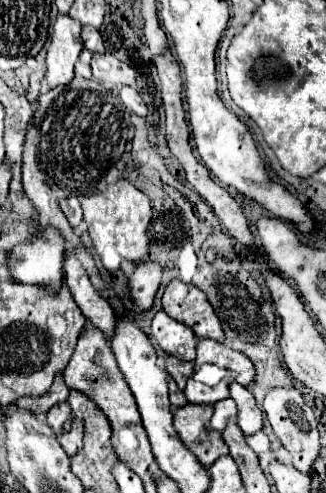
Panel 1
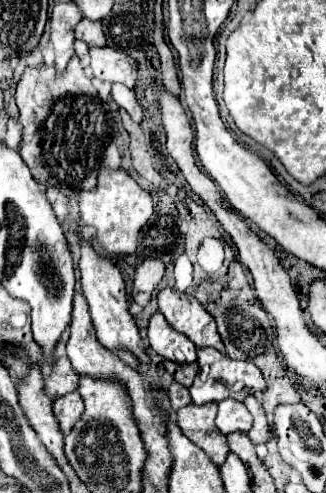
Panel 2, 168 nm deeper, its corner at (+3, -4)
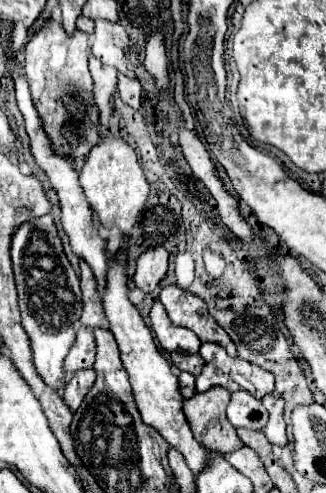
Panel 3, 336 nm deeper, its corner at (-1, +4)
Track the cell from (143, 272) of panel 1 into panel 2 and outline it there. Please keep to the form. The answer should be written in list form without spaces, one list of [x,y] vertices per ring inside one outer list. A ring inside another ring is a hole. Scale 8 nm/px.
[[[143,260],[137,268],[135,268],[135,278],[133,278],[133,290],[131,290],[131,298],[139,304],[139,306],[147,306],[151,300],[153,290],[157,288],[157,284],[161,282],[165,272],[165,266],[161,260]]]

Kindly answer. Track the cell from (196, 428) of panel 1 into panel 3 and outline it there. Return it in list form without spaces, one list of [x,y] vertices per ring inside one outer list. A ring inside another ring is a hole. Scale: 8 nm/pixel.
[[[211,388],[183,402],[183,412],[197,442],[207,450],[219,454],[229,454],[235,448],[243,446],[243,442],[235,434],[235,428],[229,424],[225,416],[227,400],[227,390]]]

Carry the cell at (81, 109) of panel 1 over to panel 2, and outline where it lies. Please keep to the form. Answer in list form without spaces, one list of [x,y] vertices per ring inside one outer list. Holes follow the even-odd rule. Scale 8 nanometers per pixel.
[[[73,56],[63,74],[59,74],[55,66],[25,68],[17,82],[15,100],[23,126],[21,158],[29,166],[33,178],[45,186],[87,184],[87,190],[93,188],[97,184],[103,152],[113,140],[115,120],[109,104],[99,100],[79,58]]]

